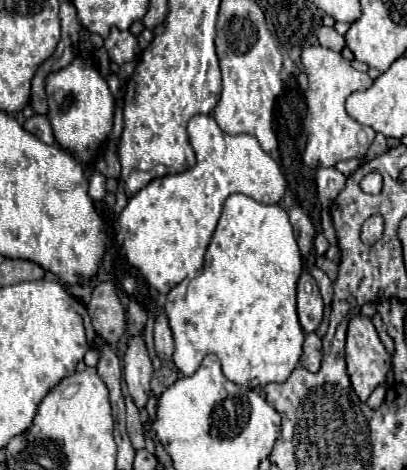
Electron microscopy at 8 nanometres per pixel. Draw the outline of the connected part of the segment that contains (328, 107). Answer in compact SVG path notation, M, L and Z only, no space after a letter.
M311 45L301 53L303 67L309 77L309 89L304 92L307 101L307 115L303 121L307 131L307 149L302 154L302 161L311 167L333 167L339 161L363 157L369 145L375 139L375 131L357 123L353 117L345 113L345 99L353 91L369 89L373 79L367 73L361 73L351 67L351 63L341 55L321 45Z

